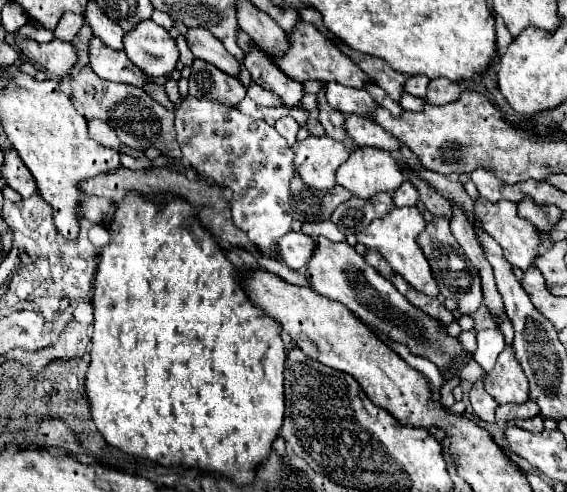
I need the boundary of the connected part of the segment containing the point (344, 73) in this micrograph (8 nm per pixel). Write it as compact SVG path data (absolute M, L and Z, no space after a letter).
M299 21L297 29L293 29L293 33L287 35L289 35L289 49L281 57L271 57L271 61L277 63L279 69L287 73L287 77L291 77L293 81L299 83L305 83L309 79L319 79L323 83L337 81L345 87L357 87L357 89L361 89L367 81L371 81L367 73L361 71L347 55L343 55L337 49L337 45L331 39L327 39L315 25Z

